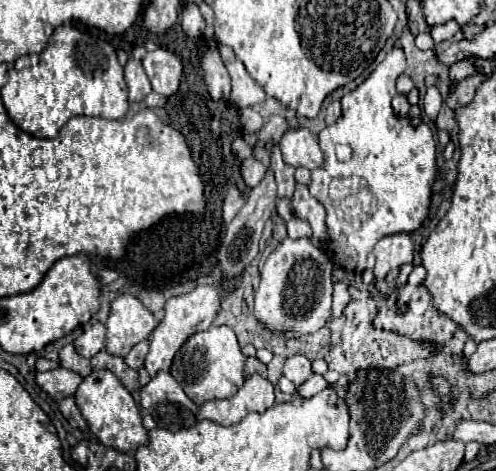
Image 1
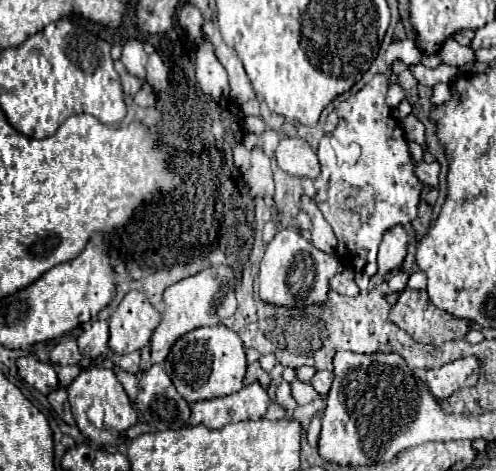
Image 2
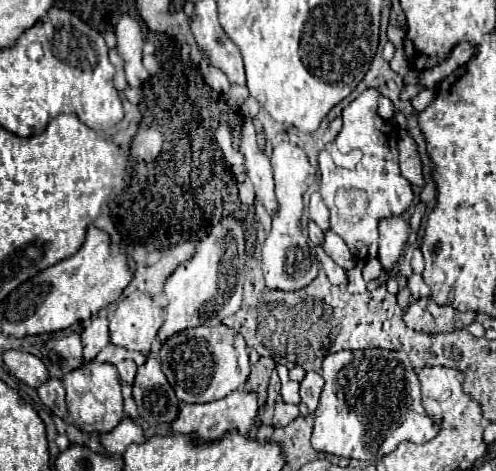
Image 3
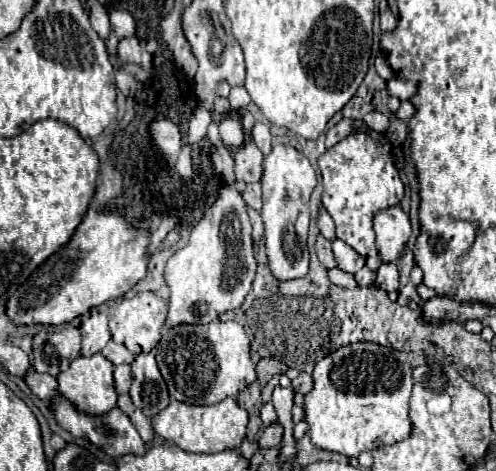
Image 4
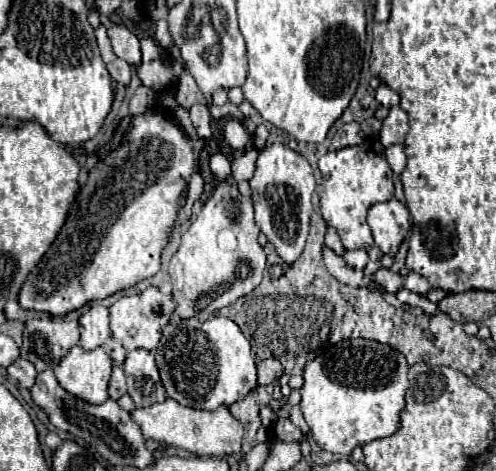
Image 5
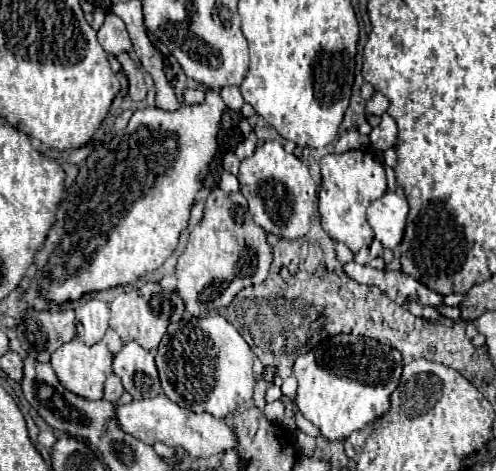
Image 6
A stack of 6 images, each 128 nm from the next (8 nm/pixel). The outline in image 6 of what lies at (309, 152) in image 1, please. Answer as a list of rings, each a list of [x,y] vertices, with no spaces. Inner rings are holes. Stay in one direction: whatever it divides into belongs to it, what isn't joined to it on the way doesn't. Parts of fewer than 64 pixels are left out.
[[[272,140],[264,142],[256,148],[254,156],[242,160],[240,164],[240,192],[248,200],[254,222],[262,226],[268,234],[276,234],[278,238],[300,238],[310,228],[310,216],[316,200],[316,186],[310,178],[308,166],[300,162],[294,154],[284,152],[282,144]]]

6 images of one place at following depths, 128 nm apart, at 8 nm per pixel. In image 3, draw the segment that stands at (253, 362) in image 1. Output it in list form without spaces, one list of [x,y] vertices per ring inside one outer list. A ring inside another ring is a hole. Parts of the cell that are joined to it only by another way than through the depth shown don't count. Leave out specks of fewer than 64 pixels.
[[[264,360],[254,364],[254,370],[250,374],[250,380],[246,382],[244,390],[246,392],[256,392],[258,394],[258,404],[260,404],[260,414],[264,412],[264,404],[266,404],[266,386],[268,386],[268,364],[264,366]]]

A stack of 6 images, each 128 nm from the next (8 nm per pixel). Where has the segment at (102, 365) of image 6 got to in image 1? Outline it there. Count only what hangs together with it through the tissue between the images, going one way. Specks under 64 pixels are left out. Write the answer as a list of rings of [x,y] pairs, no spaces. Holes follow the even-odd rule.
[[[94,368],[90,376],[82,380],[78,386],[74,400],[82,412],[82,416],[88,422],[90,432],[106,446],[120,452],[134,452],[138,446],[144,446],[148,442],[148,432],[142,426],[140,410],[132,398],[132,394],[122,386],[122,382],[114,376],[110,370],[98,370]]]

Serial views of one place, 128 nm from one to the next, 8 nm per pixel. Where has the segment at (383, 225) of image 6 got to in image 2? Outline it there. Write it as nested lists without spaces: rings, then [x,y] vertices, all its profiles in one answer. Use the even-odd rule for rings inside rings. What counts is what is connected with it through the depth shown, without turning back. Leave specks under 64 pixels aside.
[[[394,226],[384,232],[380,252],[378,252],[378,274],[388,274],[390,270],[398,268],[406,256],[408,248],[408,234],[404,226]]]

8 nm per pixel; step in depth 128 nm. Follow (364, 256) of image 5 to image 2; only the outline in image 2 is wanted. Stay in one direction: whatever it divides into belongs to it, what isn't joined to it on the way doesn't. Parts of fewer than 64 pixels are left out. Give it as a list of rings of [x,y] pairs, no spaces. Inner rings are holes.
[[[304,196],[302,198],[302,210],[308,212],[310,218],[312,218],[312,222],[314,222],[314,228],[312,228],[312,244],[318,250],[322,250],[322,252],[326,252],[330,256],[336,256],[336,236],[334,236],[330,224],[322,218],[318,206],[308,196]]]

